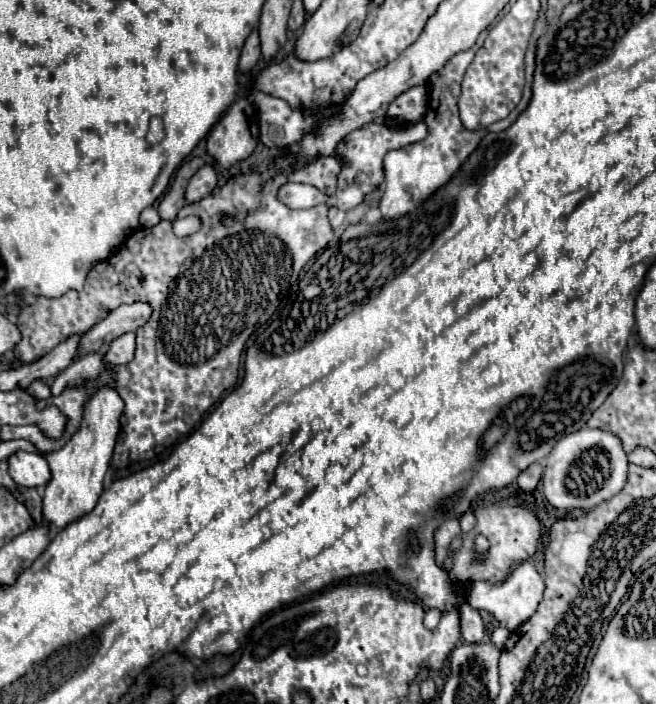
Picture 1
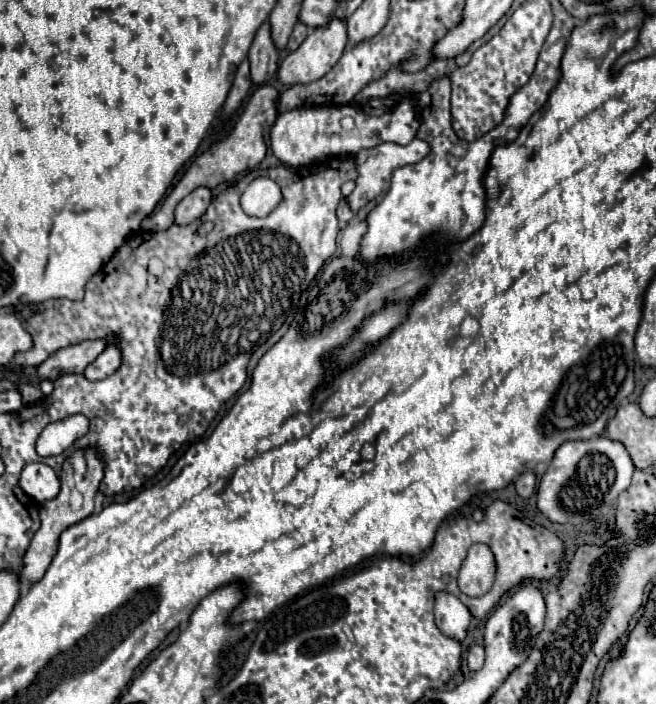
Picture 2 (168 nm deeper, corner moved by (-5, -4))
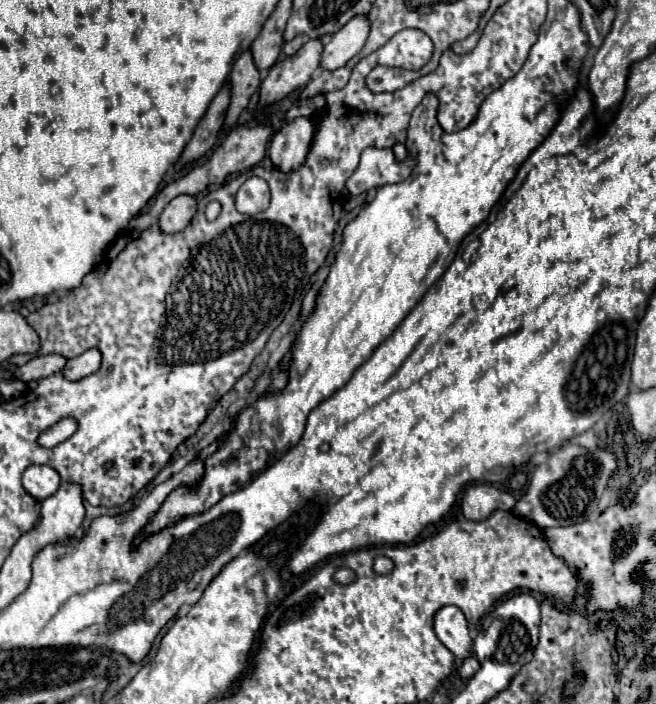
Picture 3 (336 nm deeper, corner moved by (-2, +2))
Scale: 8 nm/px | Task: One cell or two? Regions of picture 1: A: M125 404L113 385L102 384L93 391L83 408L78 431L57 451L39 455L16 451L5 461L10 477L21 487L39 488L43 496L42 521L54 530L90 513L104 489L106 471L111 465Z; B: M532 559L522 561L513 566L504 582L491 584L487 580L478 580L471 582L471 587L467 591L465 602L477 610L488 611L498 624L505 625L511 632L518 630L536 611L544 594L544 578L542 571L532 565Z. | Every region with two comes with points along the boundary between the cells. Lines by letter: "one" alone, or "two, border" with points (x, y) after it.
A: two, border (42, 455), (49, 468), (50, 476), (47, 483), (41, 489)
B: one

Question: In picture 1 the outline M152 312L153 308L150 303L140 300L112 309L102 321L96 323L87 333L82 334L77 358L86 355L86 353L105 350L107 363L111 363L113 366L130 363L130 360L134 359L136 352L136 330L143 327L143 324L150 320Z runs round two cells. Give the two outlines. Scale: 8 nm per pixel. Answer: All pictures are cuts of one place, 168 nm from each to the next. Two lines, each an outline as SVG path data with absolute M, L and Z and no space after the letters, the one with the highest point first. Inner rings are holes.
M140 300L112 309L102 321L82 334L77 358L86 353L106 350L114 339L118 339L125 333L136 332L150 320L152 312L150 303Z
M129 332L110 343L109 348L105 350L105 358L107 363L113 366L124 365L134 359L135 352L136 332Z

